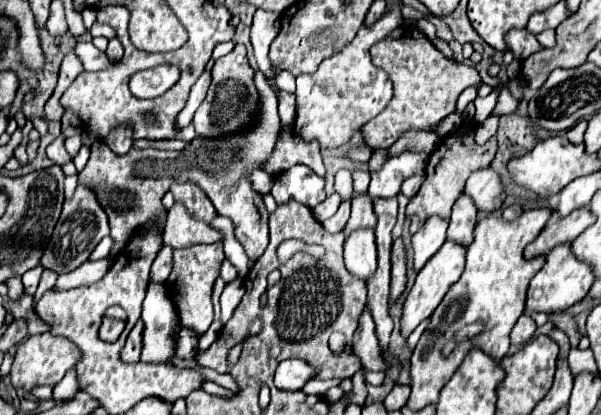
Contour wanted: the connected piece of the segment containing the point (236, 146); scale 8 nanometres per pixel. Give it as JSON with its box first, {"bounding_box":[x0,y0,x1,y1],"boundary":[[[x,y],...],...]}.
{"bounding_box":[78,73,280,261],"boundary":[[[256,73],[256,87],[260,93],[260,121],[238,137],[226,139],[202,139],[196,137],[188,149],[180,153],[160,151],[160,149],[130,149],[126,155],[116,155],[108,149],[104,141],[96,141],[92,145],[90,159],[86,167],[78,173],[78,185],[86,185],[96,193],[100,207],[108,215],[110,237],[114,239],[110,257],[120,253],[128,243],[134,229],[138,229],[146,219],[158,213],[160,201],[170,185],[192,181],[196,183],[212,201],[218,215],[228,217],[234,223],[234,237],[244,247],[246,255],[256,261],[268,243],[268,211],[262,203],[262,195],[256,193],[248,181],[248,175],[258,169],[274,149],[274,143],[280,135],[280,117],[278,117],[278,101],[272,87],[266,83],[266,77]]]}

